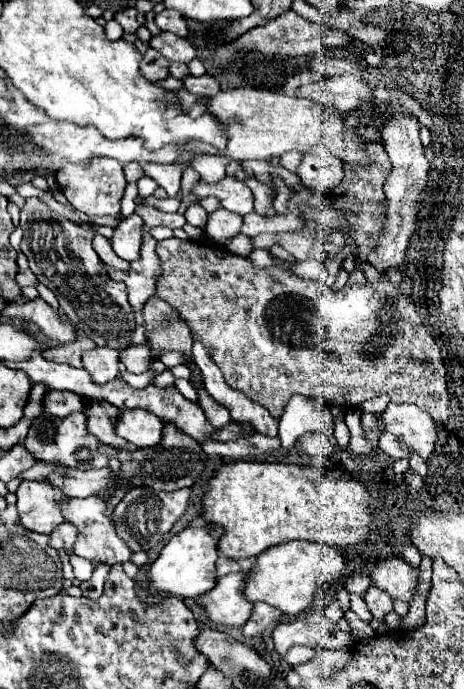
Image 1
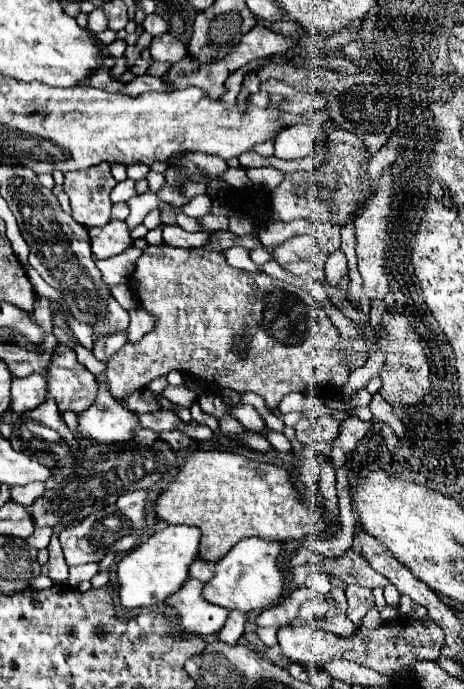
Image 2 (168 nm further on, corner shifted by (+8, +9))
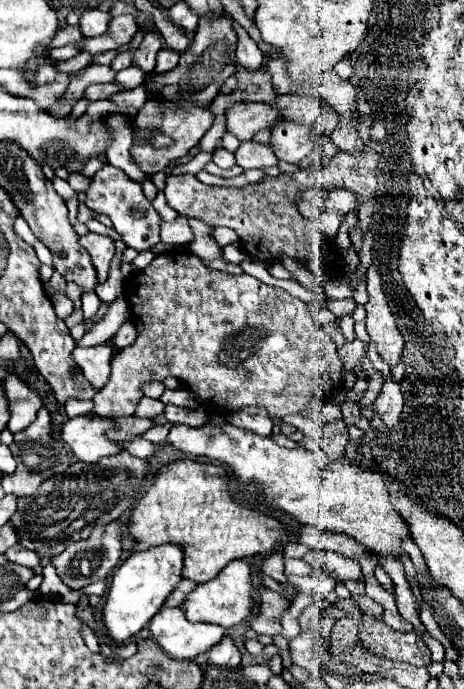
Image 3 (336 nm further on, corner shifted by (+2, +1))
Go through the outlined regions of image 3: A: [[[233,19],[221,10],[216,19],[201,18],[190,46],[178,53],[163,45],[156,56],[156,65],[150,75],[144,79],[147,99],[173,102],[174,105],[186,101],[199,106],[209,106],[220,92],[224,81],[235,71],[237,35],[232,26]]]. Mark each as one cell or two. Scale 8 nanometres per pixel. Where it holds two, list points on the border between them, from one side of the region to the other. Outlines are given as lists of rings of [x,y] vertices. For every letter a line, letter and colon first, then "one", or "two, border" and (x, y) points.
A: two, border (181, 53), (179, 60), (171, 69), (164, 73), (153, 73)

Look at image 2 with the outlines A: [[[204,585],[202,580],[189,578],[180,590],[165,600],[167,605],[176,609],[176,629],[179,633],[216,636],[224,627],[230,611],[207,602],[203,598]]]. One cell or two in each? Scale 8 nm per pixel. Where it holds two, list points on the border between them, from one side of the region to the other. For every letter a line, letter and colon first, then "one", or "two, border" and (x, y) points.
A: one

